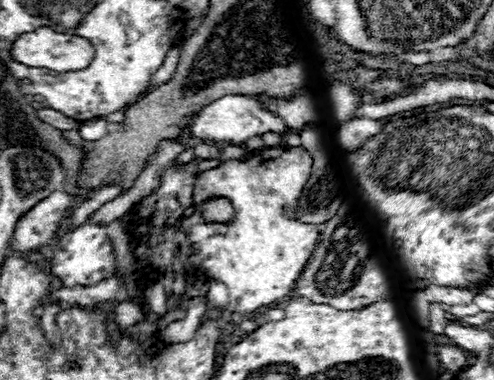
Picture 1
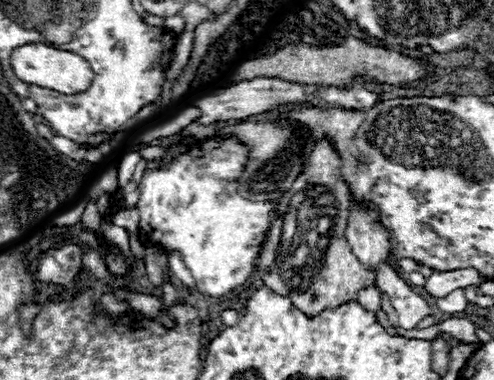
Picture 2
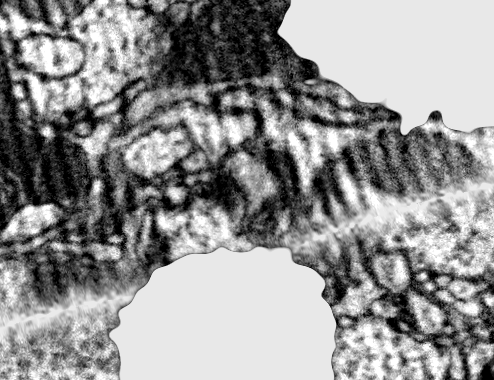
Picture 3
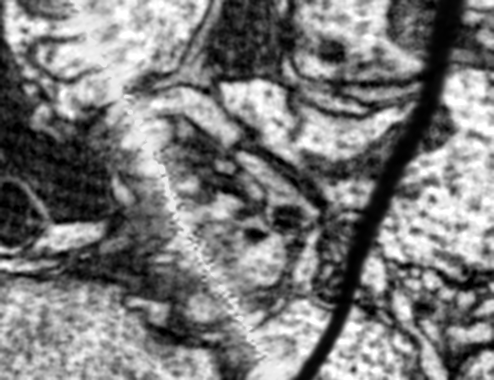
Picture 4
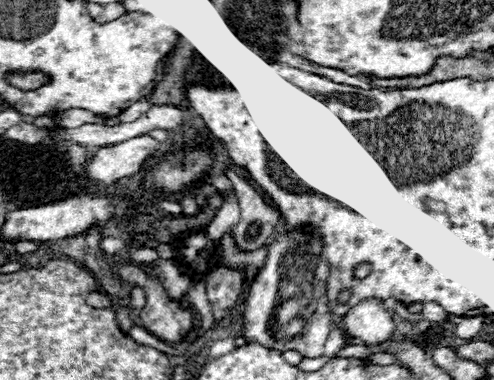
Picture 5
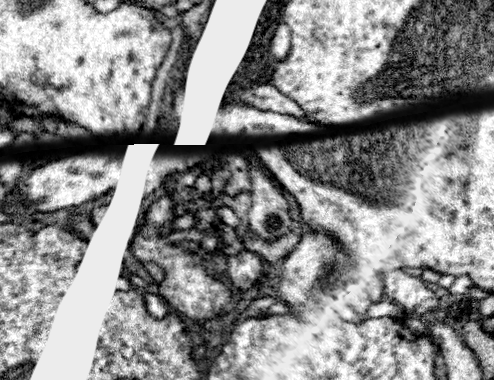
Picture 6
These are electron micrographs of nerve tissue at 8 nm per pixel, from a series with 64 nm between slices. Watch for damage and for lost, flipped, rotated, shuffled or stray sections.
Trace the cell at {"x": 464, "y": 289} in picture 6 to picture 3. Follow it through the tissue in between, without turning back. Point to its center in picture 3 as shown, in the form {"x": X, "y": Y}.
{"x": 461, "y": 289}

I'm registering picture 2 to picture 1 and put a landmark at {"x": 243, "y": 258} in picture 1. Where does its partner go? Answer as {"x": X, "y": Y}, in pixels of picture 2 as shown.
{"x": 200, "y": 244}

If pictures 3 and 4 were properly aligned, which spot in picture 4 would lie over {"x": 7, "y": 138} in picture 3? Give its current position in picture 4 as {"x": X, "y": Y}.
{"x": 28, "y": 147}

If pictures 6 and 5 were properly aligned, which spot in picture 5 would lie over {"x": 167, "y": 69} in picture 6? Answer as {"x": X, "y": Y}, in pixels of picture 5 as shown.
{"x": 170, "y": 56}

